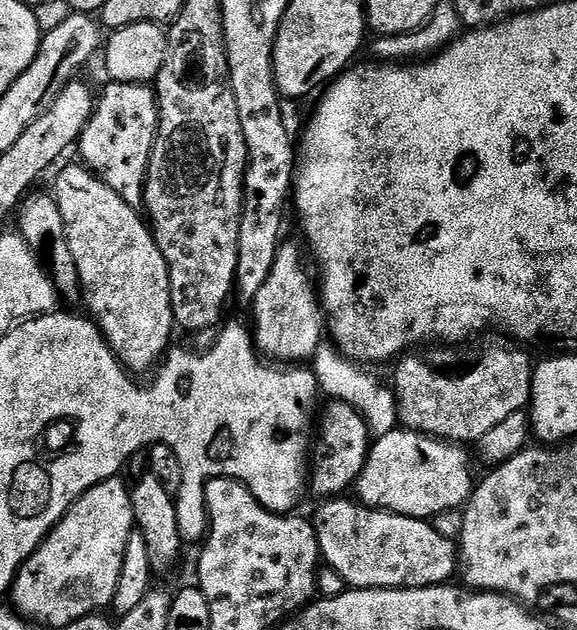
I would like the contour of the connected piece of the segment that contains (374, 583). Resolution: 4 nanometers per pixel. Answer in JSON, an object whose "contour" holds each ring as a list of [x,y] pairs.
{"contour":[[[333,497],[319,506],[314,526],[323,562],[337,571],[349,588],[391,591],[397,587],[439,587],[457,574],[457,540],[442,537],[427,519],[379,511],[352,497]]]}

